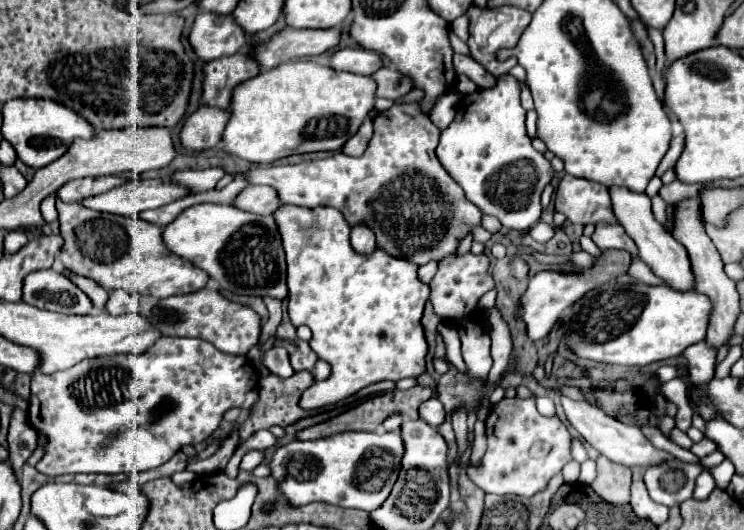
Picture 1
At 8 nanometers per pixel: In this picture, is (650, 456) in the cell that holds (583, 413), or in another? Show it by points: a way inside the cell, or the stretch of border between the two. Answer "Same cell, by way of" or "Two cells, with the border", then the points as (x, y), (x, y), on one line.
Same cell, by way of (636, 450)

